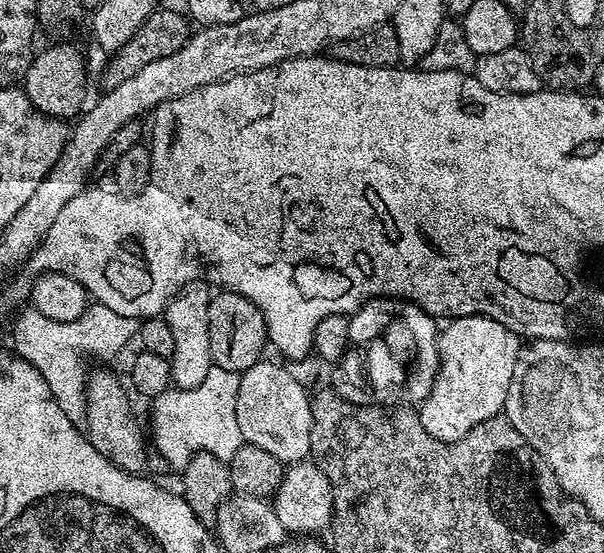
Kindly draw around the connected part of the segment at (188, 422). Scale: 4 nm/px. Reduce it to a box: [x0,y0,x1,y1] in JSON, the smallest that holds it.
[151,367,243,469]

